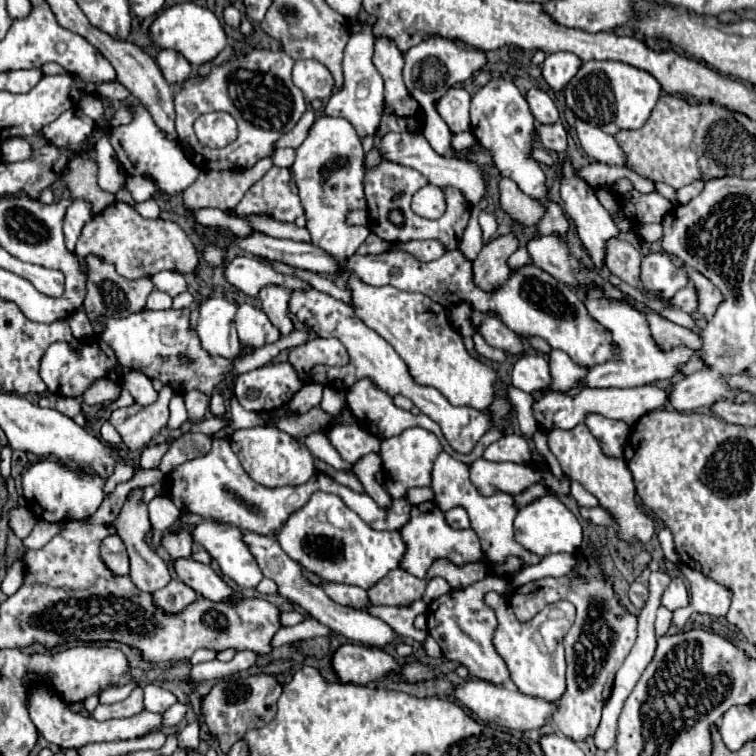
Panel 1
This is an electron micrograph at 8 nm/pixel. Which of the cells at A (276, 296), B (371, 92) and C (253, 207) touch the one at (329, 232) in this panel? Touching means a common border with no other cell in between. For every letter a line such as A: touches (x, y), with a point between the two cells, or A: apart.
A: apart
B: touches (345, 119)
C: touches (301, 203)

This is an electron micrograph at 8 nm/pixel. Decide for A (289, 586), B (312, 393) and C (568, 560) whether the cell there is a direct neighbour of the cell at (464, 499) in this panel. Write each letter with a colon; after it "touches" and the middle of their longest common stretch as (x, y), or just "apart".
A: apart
B: apart
C: touches (534, 563)

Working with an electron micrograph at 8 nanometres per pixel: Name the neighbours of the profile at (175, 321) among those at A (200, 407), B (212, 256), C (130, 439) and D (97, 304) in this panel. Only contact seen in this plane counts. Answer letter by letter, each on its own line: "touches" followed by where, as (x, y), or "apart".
A: touches (198, 390)
B: apart
C: touches (171, 388)
D: touches (118, 317)

